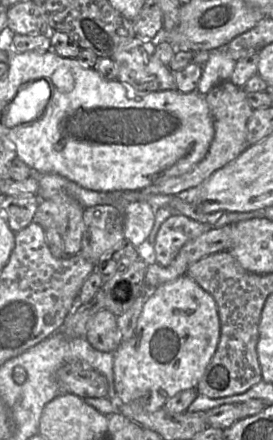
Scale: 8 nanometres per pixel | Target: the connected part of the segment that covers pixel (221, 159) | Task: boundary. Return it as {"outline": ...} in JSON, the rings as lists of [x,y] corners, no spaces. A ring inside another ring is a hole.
{"outline":[[[227,80],[210,89],[205,94],[205,100],[209,107],[214,126],[214,137],[206,156],[185,174],[168,178],[140,190],[142,195],[178,195],[192,189],[207,180],[215,171],[236,159],[249,147],[247,142],[247,123],[252,115],[253,109],[246,99],[244,87],[238,87],[230,80]]]}

